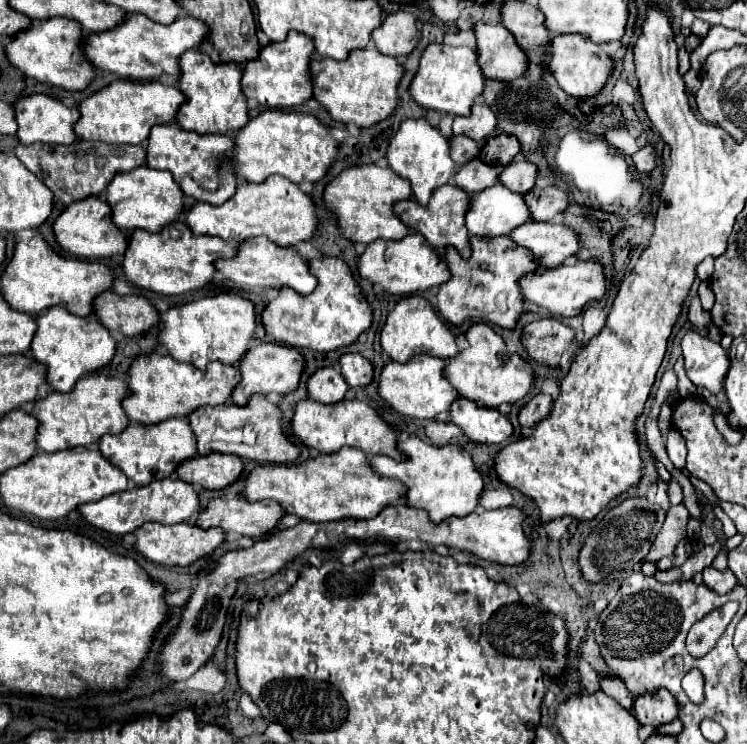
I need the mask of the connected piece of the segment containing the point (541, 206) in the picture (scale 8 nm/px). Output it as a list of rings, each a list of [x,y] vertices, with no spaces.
[[[534,187],[524,193],[524,203],[532,213],[532,221],[552,221],[568,207],[568,195],[558,187]]]

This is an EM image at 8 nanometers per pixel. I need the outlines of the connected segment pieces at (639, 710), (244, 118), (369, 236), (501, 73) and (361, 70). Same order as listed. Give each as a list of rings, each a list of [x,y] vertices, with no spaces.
[[[660,689],[658,693],[636,697],[632,713],[640,721],[640,725],[660,727],[678,717],[678,707],[672,693],[668,693],[668,689]]]
[[[190,49],[180,57],[180,91],[186,95],[186,101],[180,105],[176,113],[176,123],[188,131],[198,131],[198,133],[234,133],[242,129],[248,123],[248,107],[246,107],[246,97],[240,93],[240,77],[242,71],[238,69],[236,63],[214,63],[208,55],[200,53],[198,49]]]
[[[354,165],[354,167],[348,167],[324,187],[324,203],[326,203],[326,207],[330,207],[330,211],[334,213],[340,233],[346,239],[354,241],[354,243],[372,243],[376,239],[402,239],[404,235],[408,235],[406,225],[392,213],[392,205],[396,201],[408,199],[408,197],[410,197],[410,183],[406,179],[402,179],[400,175],[392,173],[390,167],[378,167],[378,165]]]
[[[480,21],[474,25],[474,35],[478,65],[488,79],[510,83],[526,71],[528,59],[504,25],[488,25]]]
[[[374,45],[366,49],[352,51],[344,61],[312,61],[310,79],[312,79],[312,97],[330,113],[334,121],[356,123],[358,127],[370,127],[388,115],[398,105],[396,85],[402,77],[402,65],[388,55],[382,55]]]

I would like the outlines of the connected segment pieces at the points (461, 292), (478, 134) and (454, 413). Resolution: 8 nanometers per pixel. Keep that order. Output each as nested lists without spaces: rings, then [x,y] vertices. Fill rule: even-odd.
[[[472,237],[472,257],[462,259],[456,249],[446,247],[444,261],[452,273],[452,277],[442,283],[438,289],[438,311],[440,315],[460,325],[468,317],[486,319],[506,329],[514,329],[520,313],[522,313],[522,295],[518,289],[518,279],[530,271],[538,271],[532,255],[518,247],[510,237]]]
[[[474,103],[468,117],[454,117],[454,135],[466,135],[484,143],[496,129],[496,117],[486,103]]]
[[[458,397],[450,405],[450,421],[474,443],[504,443],[512,435],[512,425],[506,415],[490,407],[478,407],[464,397]]]

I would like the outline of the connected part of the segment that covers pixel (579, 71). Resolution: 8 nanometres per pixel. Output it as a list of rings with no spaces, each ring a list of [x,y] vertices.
[[[558,35],[548,43],[546,49],[550,73],[556,77],[558,85],[574,97],[594,97],[606,83],[612,71],[612,59],[596,43],[580,35]]]

